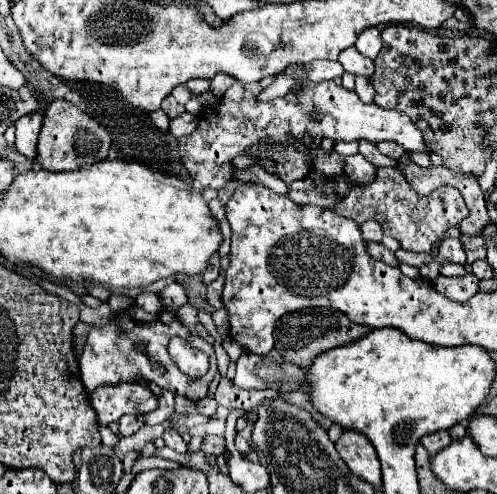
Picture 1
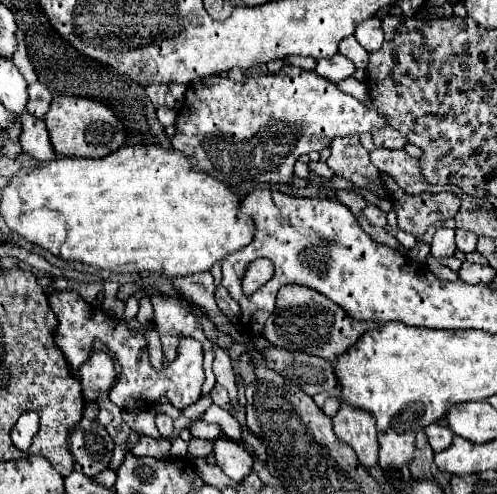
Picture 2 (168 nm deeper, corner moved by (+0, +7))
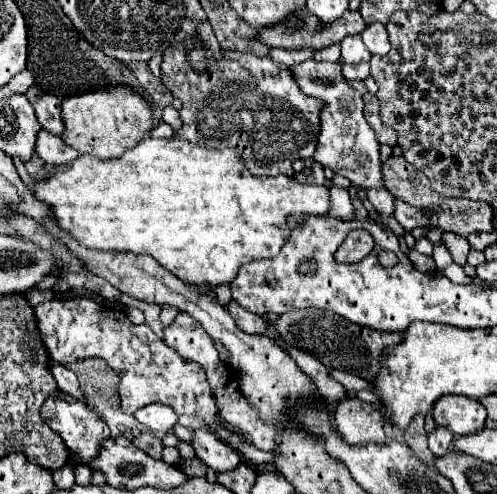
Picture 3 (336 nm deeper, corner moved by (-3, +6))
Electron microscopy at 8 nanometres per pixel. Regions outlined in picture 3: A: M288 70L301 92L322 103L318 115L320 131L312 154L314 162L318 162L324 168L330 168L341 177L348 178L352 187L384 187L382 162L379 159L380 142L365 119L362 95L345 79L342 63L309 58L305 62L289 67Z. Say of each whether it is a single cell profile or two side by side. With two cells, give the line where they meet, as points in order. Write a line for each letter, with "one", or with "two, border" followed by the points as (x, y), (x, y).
A: one

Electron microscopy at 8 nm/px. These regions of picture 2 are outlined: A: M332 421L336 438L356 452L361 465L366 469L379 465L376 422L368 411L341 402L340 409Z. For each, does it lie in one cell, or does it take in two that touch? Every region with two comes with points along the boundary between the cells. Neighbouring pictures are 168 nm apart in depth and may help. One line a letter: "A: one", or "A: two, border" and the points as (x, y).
A: one

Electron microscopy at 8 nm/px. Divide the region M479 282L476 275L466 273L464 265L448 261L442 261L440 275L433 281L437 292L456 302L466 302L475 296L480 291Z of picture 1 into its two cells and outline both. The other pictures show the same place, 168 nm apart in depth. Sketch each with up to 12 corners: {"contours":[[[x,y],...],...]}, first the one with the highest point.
{"contours":[[[442,261],[440,275],[459,277],[466,275],[464,265]],[[473,273],[459,277],[438,275],[437,292],[466,302],[480,291]]]}

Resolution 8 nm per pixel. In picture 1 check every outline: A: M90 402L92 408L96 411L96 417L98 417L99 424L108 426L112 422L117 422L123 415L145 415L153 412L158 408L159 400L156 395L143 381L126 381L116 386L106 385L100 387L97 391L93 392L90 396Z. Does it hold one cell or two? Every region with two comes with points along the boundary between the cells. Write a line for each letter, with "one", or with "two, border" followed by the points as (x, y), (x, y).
A: one

